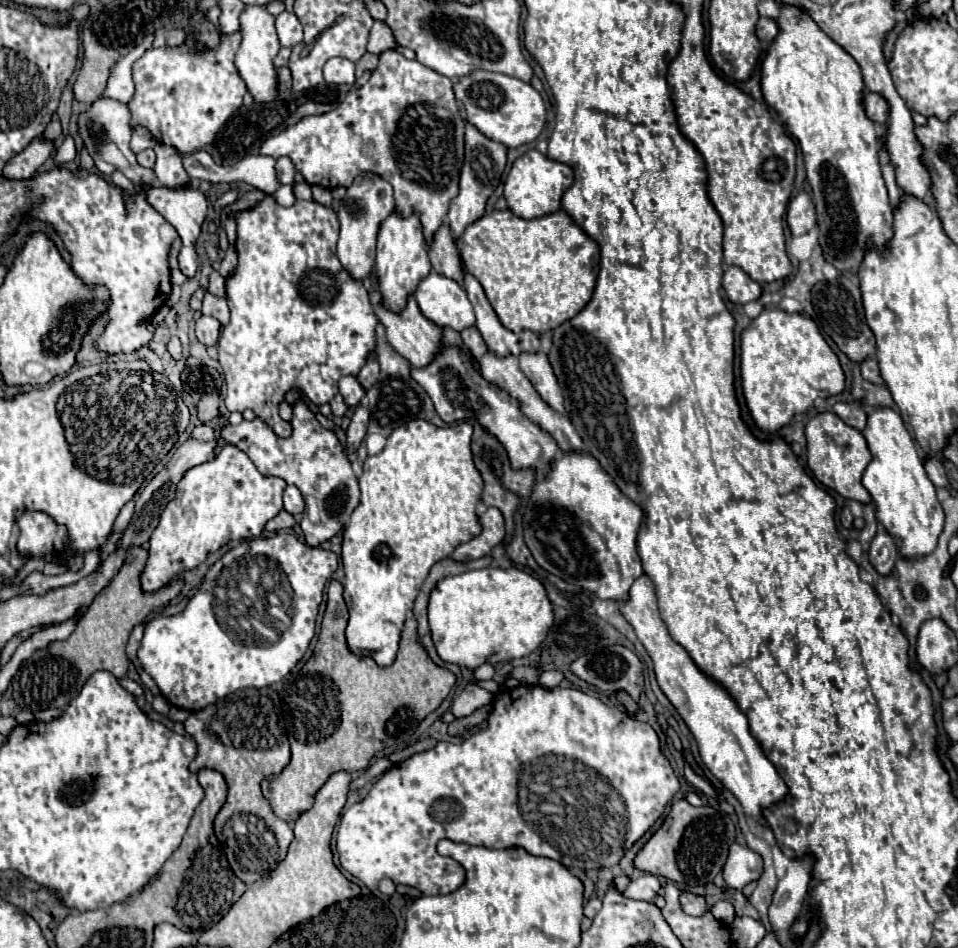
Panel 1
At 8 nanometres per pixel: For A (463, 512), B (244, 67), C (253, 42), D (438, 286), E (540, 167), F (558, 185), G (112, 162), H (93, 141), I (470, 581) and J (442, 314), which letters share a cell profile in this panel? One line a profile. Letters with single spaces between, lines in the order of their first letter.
A
B C
D J
E F
G H
I

